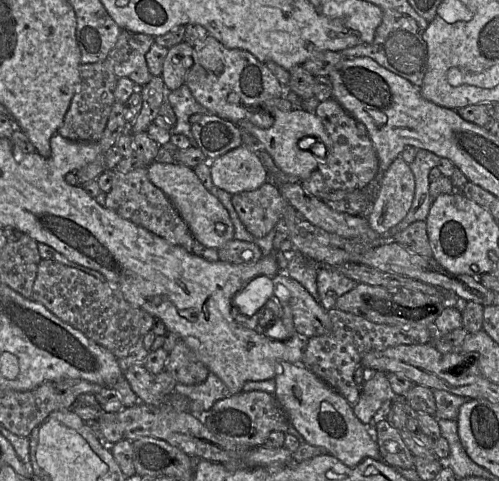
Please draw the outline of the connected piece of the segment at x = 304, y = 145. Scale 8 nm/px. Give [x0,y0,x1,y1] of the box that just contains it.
[241,109,331,183]

